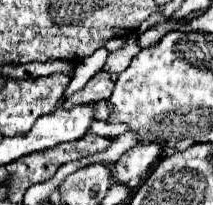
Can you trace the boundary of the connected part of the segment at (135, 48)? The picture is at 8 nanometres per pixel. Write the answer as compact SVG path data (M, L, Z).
M134 34L124 36L124 46L118 48L118 50L114 50L114 52L108 56L108 60L106 60L106 64L104 64L104 70L108 70L110 74L112 74L112 72L118 72L118 74L120 74L120 72L130 64L130 60L132 60L138 52L140 52L138 38L136 38Z

